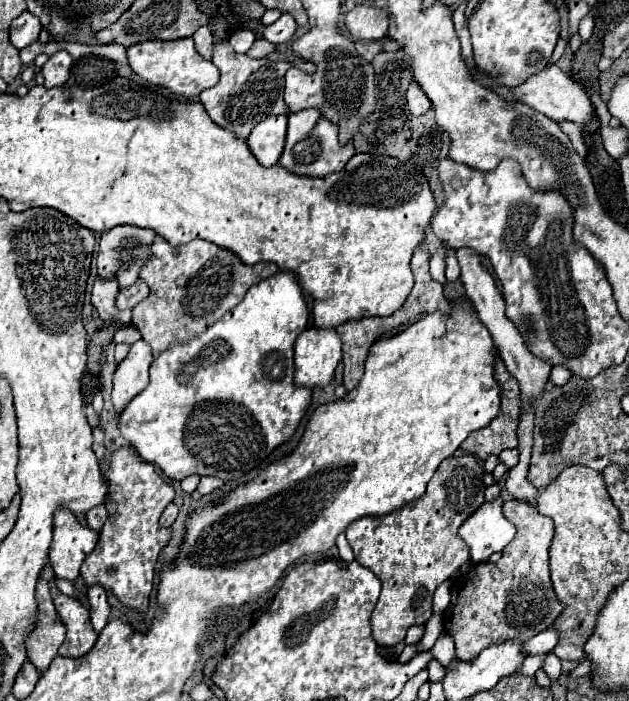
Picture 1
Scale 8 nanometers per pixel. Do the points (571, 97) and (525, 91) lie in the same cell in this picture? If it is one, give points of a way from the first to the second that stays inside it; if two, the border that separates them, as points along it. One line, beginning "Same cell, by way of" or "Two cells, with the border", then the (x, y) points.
Same cell, by way of (548, 87)

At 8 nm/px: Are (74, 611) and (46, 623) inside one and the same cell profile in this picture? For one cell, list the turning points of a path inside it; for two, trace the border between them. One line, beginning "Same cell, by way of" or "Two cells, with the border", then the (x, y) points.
Two cells, with the border (56, 580), (54, 580), (50, 584), (50, 592), (57, 613), (61, 616), (63, 625), (66, 629), (66, 638), (62, 646), (59, 648), (58, 655)

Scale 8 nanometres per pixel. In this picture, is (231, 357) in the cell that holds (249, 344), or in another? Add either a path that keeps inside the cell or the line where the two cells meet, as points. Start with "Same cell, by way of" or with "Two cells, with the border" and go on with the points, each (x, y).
Same cell, by way of (243, 354)

